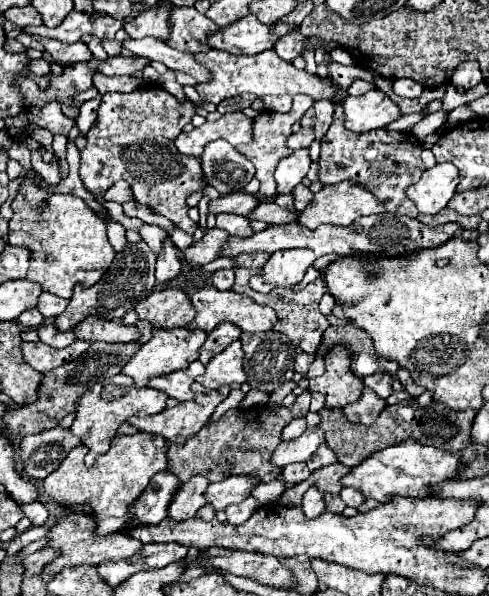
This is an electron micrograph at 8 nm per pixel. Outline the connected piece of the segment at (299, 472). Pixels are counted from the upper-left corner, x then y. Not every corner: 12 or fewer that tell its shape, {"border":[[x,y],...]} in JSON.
{"border":[[290,463],[282,469],[286,485],[304,481],[310,471],[306,463]]}

